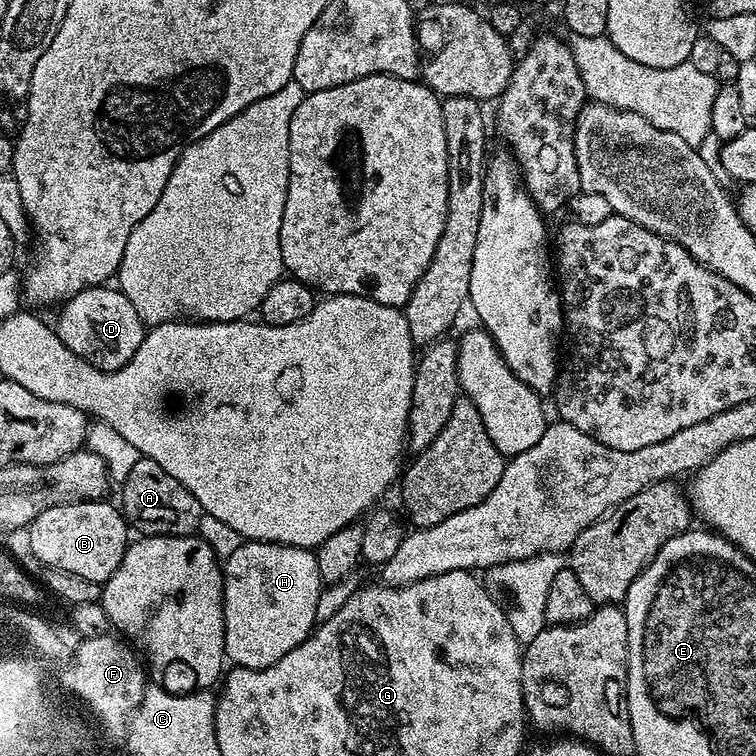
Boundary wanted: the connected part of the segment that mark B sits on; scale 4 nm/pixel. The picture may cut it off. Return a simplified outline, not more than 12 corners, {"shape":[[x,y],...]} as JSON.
{"shape":[[107,499],[42,510],[26,529],[45,569],[103,585],[130,543]]}

